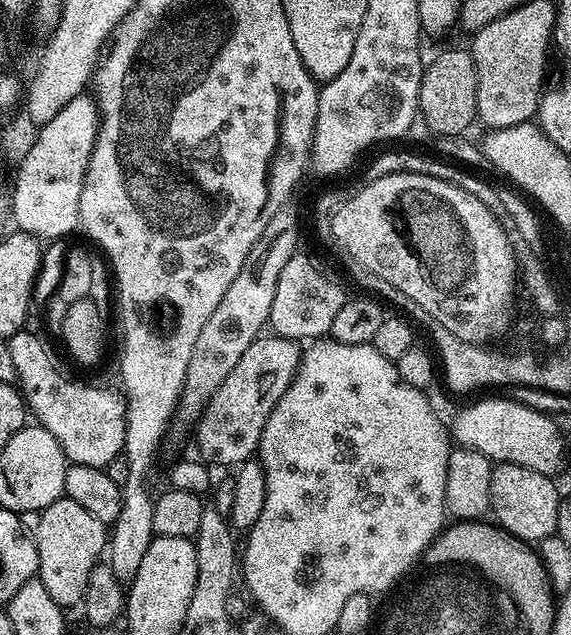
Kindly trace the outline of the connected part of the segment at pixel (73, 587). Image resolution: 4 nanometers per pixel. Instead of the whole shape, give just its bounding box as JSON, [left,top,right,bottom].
[32,497,108,609]

